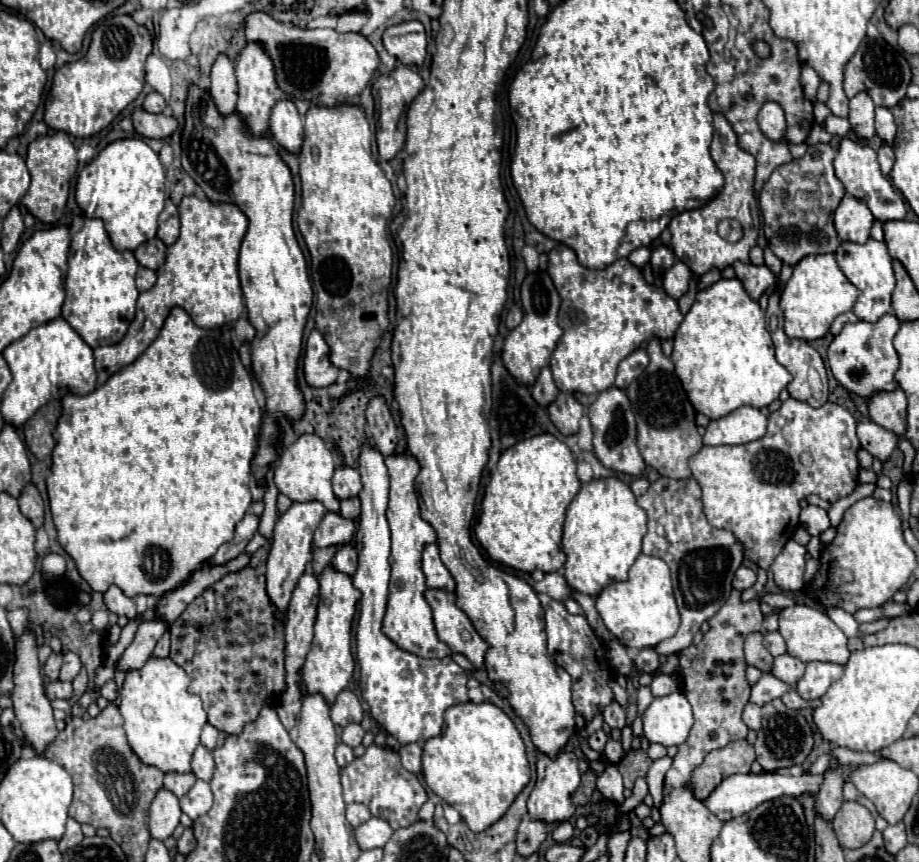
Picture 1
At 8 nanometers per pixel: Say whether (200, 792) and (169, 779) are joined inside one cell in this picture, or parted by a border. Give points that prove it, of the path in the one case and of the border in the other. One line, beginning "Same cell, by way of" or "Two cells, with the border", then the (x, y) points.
Two cells, with the border (179, 799), (182, 799), (186, 794), (188, 794), (190, 788), (194, 786), (197, 779)

